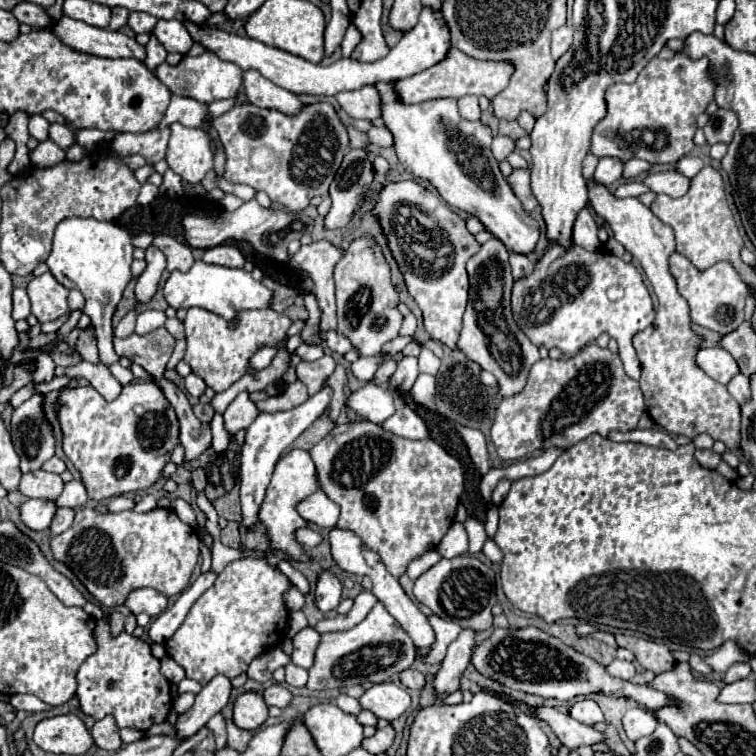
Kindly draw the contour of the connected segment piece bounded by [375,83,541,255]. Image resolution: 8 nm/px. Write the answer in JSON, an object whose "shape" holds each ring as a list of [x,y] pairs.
{"shape":[[[377,83],[375,87],[383,97],[383,121],[393,133],[397,157],[405,171],[429,181],[447,205],[477,217],[509,253],[533,253],[541,235],[539,223],[523,211],[507,179],[501,175],[499,163],[489,149],[493,139],[491,129],[481,121],[473,123],[463,119],[457,111],[455,99],[433,99],[417,105],[403,105],[391,85],[393,83]]]}

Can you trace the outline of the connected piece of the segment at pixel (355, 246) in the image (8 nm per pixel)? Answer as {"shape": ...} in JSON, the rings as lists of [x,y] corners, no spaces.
{"shape":[[[361,235],[351,241],[349,249],[335,267],[335,299],[337,299],[337,329],[353,343],[361,357],[379,355],[381,345],[395,339],[403,315],[399,313],[399,295],[391,283],[391,269],[381,247],[371,235]]]}

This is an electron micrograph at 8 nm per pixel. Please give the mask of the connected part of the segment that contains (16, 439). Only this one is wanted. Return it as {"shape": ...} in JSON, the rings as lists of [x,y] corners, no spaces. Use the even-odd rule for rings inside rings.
{"shape":[[[35,393],[11,417],[11,439],[21,459],[21,471],[37,471],[55,455],[53,427],[43,413],[43,393]]]}

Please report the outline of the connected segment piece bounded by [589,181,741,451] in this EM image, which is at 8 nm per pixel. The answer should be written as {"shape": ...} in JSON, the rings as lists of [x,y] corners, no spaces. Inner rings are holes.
{"shape":[[[589,181],[589,205],[609,223],[613,237],[633,255],[633,259],[639,261],[659,299],[653,325],[639,331],[633,339],[633,347],[641,361],[639,387],[645,395],[647,413],[671,435],[685,435],[693,439],[701,433],[709,433],[713,439],[723,441],[727,449],[739,451],[741,405],[735,403],[725,385],[713,381],[695,363],[703,337],[691,329],[689,305],[679,295],[677,283],[669,271],[669,257],[675,253],[673,229],[653,215],[641,201],[635,201],[635,197],[617,199],[605,185],[593,181]]]}

